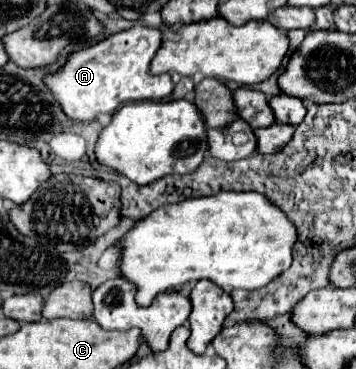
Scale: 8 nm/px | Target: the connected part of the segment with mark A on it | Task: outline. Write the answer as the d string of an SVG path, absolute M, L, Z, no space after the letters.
M133 26L119 34L105 38L103 42L73 52L67 64L45 78L49 90L61 102L65 114L73 120L95 120L99 114L111 114L121 104L137 100L161 100L167 98L175 84L169 74L149 74L149 64L161 46L161 30L147 26Z

